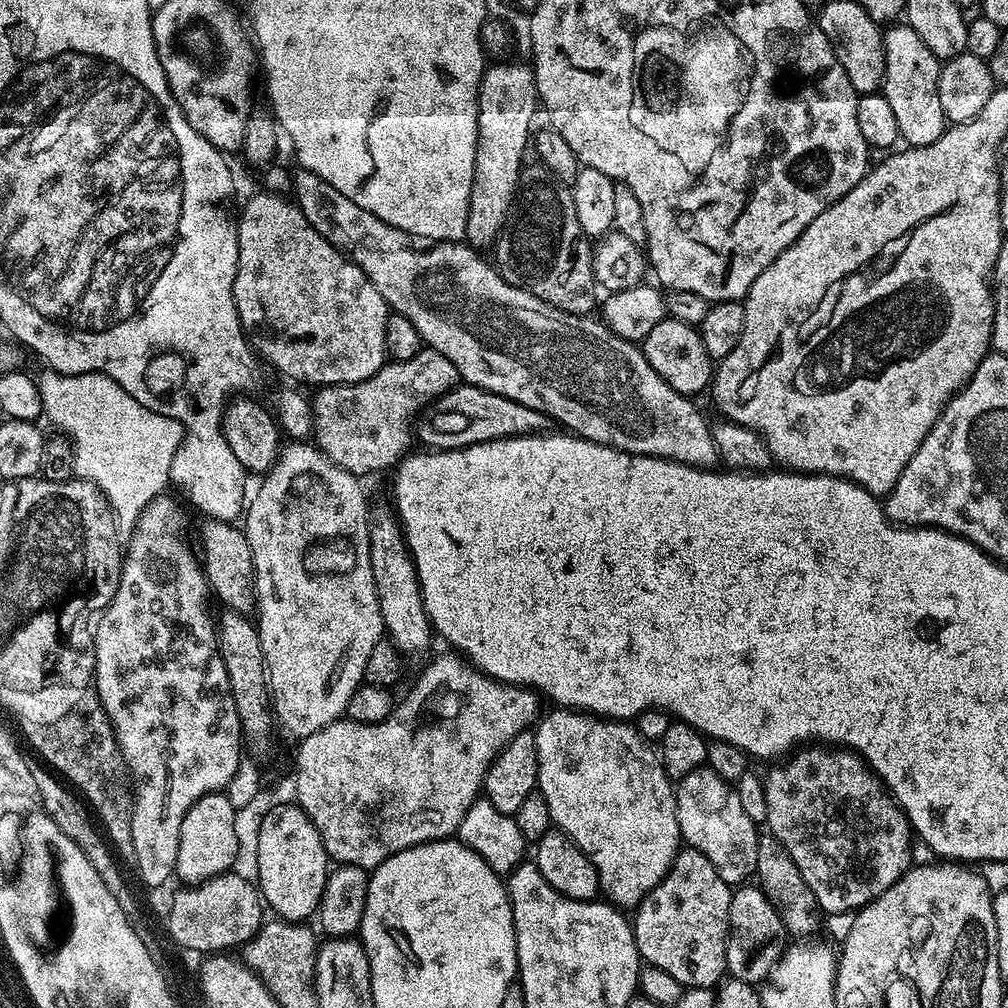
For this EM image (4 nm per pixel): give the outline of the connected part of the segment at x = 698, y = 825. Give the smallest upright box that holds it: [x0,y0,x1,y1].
[675,766,761,886]

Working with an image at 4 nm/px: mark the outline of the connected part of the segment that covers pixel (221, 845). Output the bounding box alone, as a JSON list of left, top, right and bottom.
[174,792,240,886]

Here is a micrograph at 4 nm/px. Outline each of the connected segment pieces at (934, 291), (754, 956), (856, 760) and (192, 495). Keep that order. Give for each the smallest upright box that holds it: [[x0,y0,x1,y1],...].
[[710,146,1002,498],[724,886,784,986],[763,746,914,914],[169,412,248,522]]

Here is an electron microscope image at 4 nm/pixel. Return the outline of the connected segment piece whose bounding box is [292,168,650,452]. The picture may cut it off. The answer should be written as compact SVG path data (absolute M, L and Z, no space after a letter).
M300 168L297 173L297 176L292 180L293 186L296 187L294 202L302 210L306 222L310 222L310 226L314 230L318 230L318 234L322 234L322 238L329 240L339 252L344 253L349 260L353 260L364 271L366 278L370 278L374 290L378 290L378 294L382 294L382 298L388 303L389 309L395 315L405 316L410 318L410 322L414 322L414 330L418 330L421 341L427 347L438 350L438 354L446 354L446 358L450 358L450 362L454 362L454 366L458 370L460 380L463 383L473 384L475 388L484 388L487 392L493 392L494 394L502 394L514 402L522 402L522 406L536 408L539 412L543 412L545 417L552 419L553 416L558 423L565 424L568 427L565 429L569 433L579 436L580 439L592 440L596 444L605 444L623 452L624 444L622 442L626 440L626 436L628 438L630 436L638 436L638 428L648 428L646 424L650 420L650 412L648 412L650 406L646 404L646 398L642 396L642 390L640 390L640 384L638 384L638 370L648 368L650 362L646 362L643 351L633 341L623 340L621 336L611 332L607 324L599 319L596 319L597 321L591 320L588 316L576 316L577 313L575 311L564 312L562 309L552 308L547 302L538 299L534 294L507 284L496 268L488 260L487 264L480 257L483 255L477 249L469 248L467 243L442 240L433 243L431 246L424 246L428 248L412 248L413 241L407 232L382 222L382 218L378 218L374 214L370 214L370 210L358 206L358 202L350 202L350 198L346 198L346 194L334 190L334 186L330 186L330 182L326 182L318 174L314 174L305 168Z

